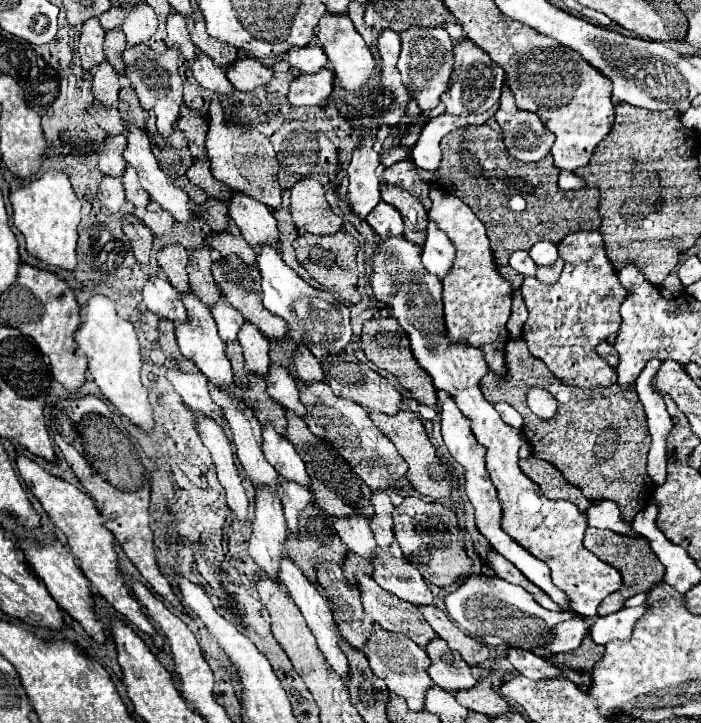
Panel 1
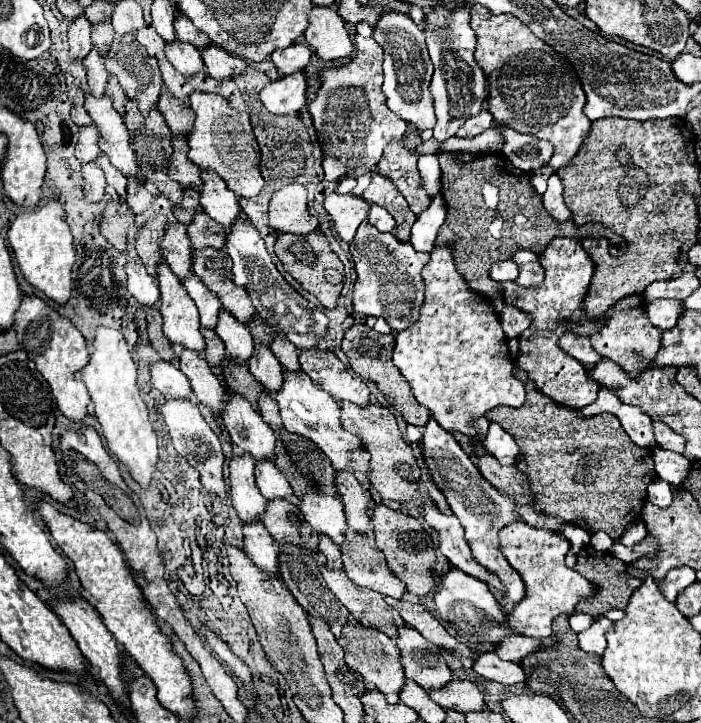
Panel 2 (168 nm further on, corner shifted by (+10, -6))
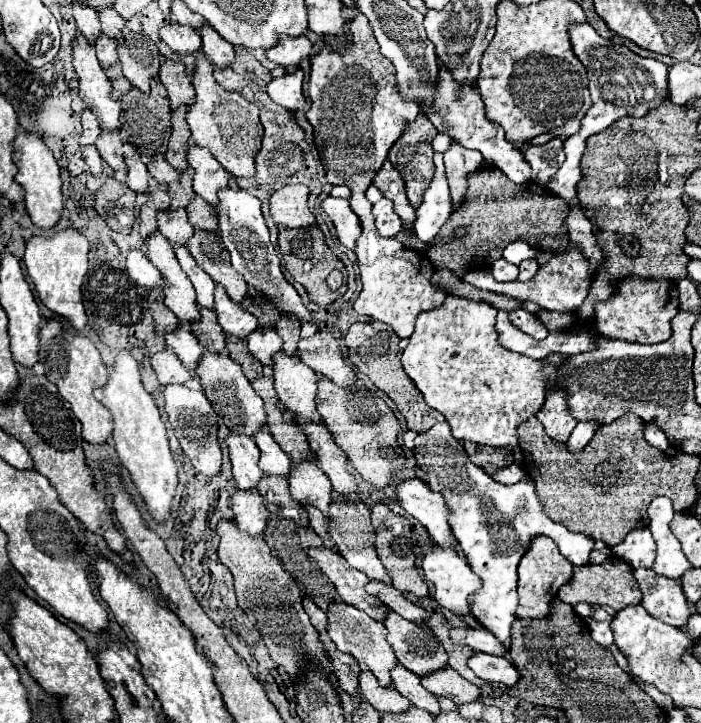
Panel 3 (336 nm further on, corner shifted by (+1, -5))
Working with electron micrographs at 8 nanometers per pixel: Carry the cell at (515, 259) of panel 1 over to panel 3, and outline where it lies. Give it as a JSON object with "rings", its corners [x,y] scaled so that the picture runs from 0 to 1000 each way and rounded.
{"rings":[[[715,357],[715,360],[706,360],[706,362],[703,362],[700,379],[706,382],[709,390],[729,390],[729,387],[738,387],[740,368],[735,368],[735,365],[723,362],[720,357]]]}

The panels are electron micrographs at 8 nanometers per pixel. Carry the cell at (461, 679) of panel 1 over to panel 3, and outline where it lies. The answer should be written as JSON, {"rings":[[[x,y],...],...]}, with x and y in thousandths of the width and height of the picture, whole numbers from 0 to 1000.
{"rings":[[[555,846],[546,863],[555,871],[552,885],[569,918],[589,932],[609,935],[638,921],[638,902],[621,882],[621,877],[615,877],[603,866],[572,855],[563,846]]]}

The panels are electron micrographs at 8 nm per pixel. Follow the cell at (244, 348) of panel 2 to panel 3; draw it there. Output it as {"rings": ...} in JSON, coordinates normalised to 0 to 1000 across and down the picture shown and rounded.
{"rings":[[[310,396],[307,401],[307,432],[310,445],[327,465],[338,465],[344,470],[355,467],[367,456],[367,440],[347,429],[341,420],[330,418],[327,407],[318,401],[318,396]]]}

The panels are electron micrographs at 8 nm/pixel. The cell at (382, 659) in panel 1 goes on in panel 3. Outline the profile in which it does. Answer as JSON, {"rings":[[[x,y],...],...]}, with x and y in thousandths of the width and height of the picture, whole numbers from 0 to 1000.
{"rings":[[[489,833],[486,835],[472,835],[466,852],[469,852],[469,877],[472,877],[472,885],[481,891],[481,896],[486,902],[498,902],[515,918],[521,918],[535,932],[535,938],[541,941],[544,949],[561,952],[558,927],[569,916],[566,916],[566,910],[561,905],[561,896],[552,888],[552,869],[544,860],[526,855],[521,846],[504,841],[498,835],[489,835]]]}

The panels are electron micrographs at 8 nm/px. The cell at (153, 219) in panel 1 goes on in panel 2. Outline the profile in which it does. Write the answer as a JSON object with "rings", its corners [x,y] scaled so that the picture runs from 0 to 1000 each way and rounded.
{"rings":[[[183,248],[183,284],[191,295],[203,295],[217,281],[217,267],[208,261],[208,253],[197,253],[197,248]]]}

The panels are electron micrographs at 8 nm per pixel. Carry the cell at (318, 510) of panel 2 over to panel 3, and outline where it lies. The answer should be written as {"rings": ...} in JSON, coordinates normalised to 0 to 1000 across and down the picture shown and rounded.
{"rings":[[[432,639],[429,645],[418,645],[415,647],[415,661],[412,661],[412,672],[415,672],[415,686],[429,697],[429,700],[449,700],[461,708],[461,714],[469,719],[469,700],[475,694],[472,689],[472,667],[469,661],[458,653],[455,645],[444,642],[444,639]]]}

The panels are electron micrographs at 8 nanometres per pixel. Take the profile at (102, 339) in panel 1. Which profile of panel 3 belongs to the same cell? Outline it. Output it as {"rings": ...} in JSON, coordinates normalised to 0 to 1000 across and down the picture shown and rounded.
{"rings":[[[173,484],[164,492],[153,531],[136,537],[133,545],[161,575],[161,617],[170,628],[173,642],[187,653],[195,678],[207,689],[210,705],[218,711],[221,719],[238,719],[244,711],[244,692],[252,672],[252,645],[241,622],[238,592],[215,545],[201,531],[198,501],[184,490],[184,484]]]}

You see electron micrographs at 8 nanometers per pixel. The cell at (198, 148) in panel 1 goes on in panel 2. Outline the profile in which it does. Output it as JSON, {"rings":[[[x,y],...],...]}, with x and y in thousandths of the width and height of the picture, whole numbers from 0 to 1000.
{"rings":[[[240,120],[231,123],[231,131],[225,137],[225,151],[234,159],[240,176],[245,178],[245,184],[268,184],[271,173],[277,170],[277,154],[271,148],[268,140],[257,140],[251,137]]]}

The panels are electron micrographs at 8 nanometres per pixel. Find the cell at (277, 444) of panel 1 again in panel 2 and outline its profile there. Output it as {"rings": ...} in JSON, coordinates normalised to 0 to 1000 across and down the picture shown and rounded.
{"rings":[[[325,544],[317,582],[337,624],[351,624],[365,638],[391,635],[391,596],[345,546]]]}

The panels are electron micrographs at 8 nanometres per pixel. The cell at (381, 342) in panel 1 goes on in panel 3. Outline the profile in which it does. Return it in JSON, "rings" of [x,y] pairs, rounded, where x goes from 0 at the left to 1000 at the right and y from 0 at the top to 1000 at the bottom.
{"rings":[[[509,445],[498,454],[492,476],[498,481],[498,498],[509,506],[512,515],[518,515],[541,539],[546,539],[569,564],[569,570],[581,581],[581,592],[592,598],[606,598],[618,586],[629,584],[632,575],[623,567],[615,567],[606,556],[586,523],[578,517],[572,509],[572,481],[569,481],[572,467],[563,462],[563,456],[546,445]]]}

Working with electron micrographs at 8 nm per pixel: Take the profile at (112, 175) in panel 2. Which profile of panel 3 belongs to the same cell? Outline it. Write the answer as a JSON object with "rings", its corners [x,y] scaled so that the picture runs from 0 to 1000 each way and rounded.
{"rings":[[[150,180],[144,183],[144,191],[138,191],[138,207],[144,213],[144,219],[158,230],[158,235],[164,238],[164,246],[170,252],[178,252],[181,246],[181,227],[178,227],[178,219],[175,219],[175,196],[173,196],[173,188],[170,185],[153,185]]]}

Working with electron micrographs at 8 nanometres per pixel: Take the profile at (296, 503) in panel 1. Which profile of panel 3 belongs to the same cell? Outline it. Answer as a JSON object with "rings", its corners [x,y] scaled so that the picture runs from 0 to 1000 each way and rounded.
{"rings":[[[372,595],[369,600],[364,600],[364,614],[367,614],[369,622],[372,622],[369,645],[372,645],[375,656],[412,661],[418,639],[415,639],[415,633],[398,620],[398,614],[389,609],[389,603],[387,603],[381,595]]]}

